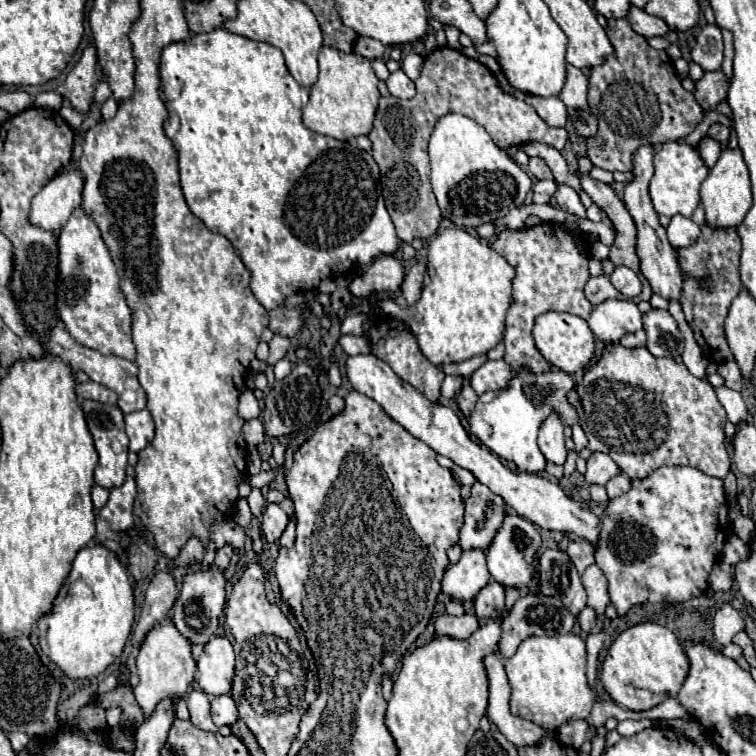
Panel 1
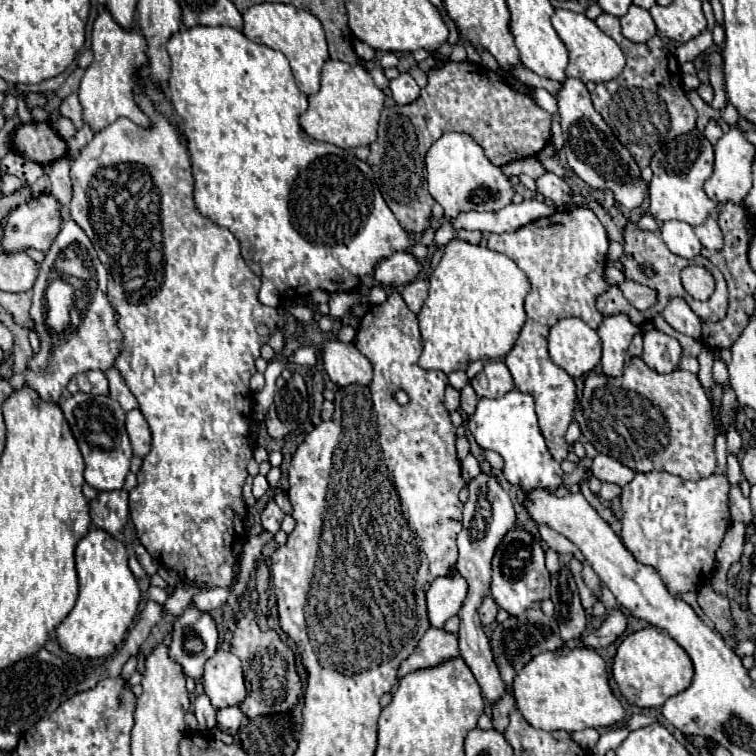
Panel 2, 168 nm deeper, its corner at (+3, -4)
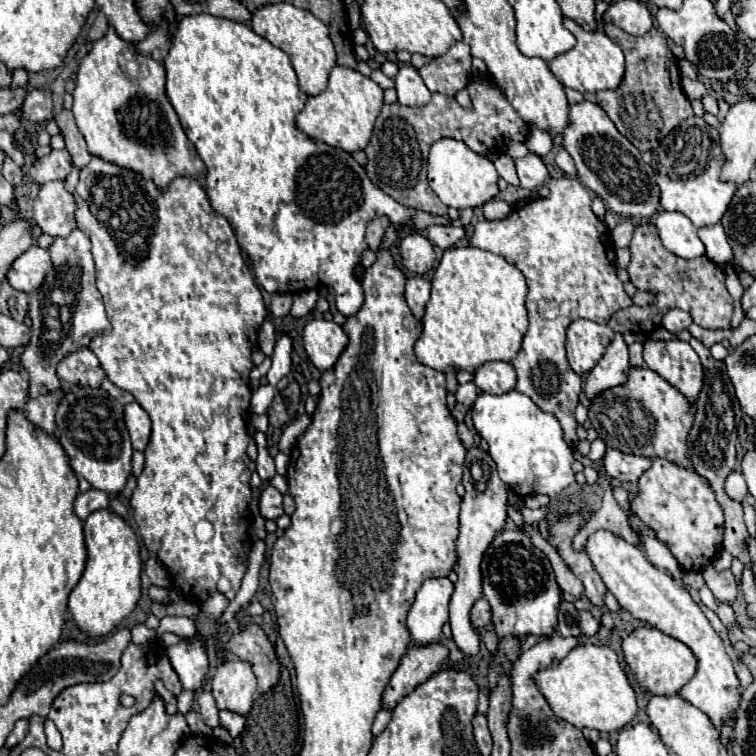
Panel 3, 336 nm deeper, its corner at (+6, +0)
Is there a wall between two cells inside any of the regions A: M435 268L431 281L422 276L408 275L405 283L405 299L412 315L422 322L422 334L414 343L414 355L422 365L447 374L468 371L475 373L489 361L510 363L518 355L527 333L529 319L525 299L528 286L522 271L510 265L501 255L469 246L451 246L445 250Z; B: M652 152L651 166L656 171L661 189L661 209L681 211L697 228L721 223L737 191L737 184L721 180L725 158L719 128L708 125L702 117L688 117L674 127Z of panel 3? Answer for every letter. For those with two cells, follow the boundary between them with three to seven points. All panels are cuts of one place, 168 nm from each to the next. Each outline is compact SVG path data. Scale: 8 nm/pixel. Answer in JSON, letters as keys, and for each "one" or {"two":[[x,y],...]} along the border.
{"A":{"two":[[431,281],[429,298],[425,304],[422,319]]},"B":"one"}

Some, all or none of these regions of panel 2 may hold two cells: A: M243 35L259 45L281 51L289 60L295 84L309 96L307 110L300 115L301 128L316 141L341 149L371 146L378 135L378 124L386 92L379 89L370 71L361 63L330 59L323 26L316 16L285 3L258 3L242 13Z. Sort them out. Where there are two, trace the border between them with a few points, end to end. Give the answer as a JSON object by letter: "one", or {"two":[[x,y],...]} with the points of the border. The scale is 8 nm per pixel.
{"A":{"two":[[328,57],[321,65],[319,87],[309,96]]}}

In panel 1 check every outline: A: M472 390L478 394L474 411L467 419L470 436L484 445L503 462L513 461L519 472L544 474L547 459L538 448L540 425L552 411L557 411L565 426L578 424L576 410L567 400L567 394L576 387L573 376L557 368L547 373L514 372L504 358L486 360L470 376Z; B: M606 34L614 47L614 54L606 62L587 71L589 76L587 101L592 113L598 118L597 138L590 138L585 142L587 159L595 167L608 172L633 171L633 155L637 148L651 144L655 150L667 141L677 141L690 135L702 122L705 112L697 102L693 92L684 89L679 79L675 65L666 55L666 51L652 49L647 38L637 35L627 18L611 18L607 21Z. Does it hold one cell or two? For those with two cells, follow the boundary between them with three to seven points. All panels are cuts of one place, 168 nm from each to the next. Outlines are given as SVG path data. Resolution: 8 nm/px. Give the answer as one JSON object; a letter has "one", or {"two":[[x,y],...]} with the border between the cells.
{"A":{"two":[[516,373],[504,388],[486,390],[479,396]]},"B":"one"}

